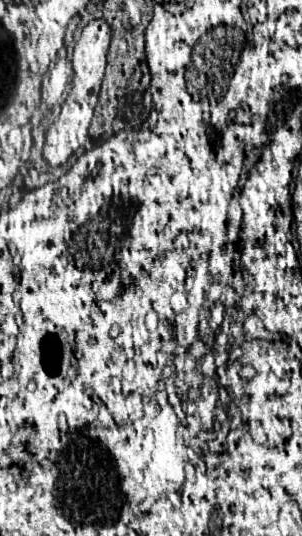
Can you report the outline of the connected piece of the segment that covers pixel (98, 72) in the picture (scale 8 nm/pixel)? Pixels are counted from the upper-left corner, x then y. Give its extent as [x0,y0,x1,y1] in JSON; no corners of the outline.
[43,20,111,166]

